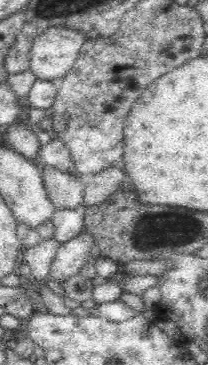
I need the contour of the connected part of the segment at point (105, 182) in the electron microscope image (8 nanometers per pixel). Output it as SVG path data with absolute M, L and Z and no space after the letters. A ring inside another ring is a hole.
M121 164L113 165L91 175L85 180L83 203L87 207L103 203L112 193L120 189L119 186L125 178L127 175Z

